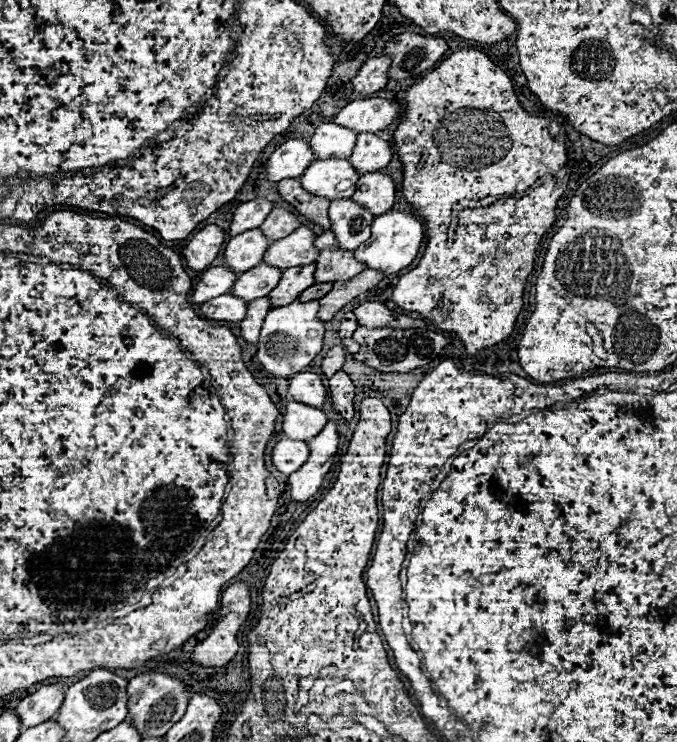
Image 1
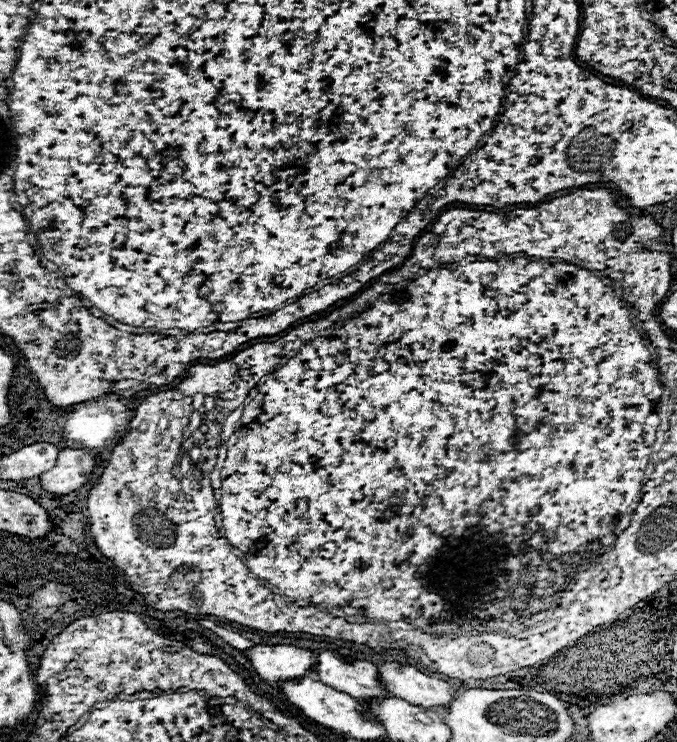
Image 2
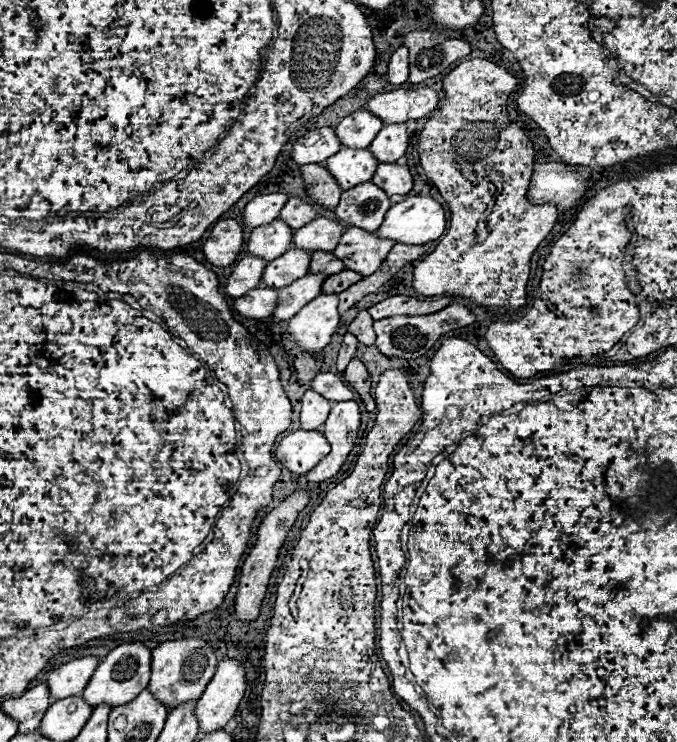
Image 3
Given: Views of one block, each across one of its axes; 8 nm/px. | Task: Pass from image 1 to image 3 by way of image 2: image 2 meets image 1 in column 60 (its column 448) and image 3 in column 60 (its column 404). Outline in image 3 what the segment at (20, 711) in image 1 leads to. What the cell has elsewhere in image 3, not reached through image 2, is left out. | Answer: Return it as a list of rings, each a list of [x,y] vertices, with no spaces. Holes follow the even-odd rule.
[[[86,656],[86,658],[78,658],[78,660],[70,660],[66,664],[62,664],[60,668],[52,670],[48,674],[48,678],[44,680],[48,690],[50,690],[50,698],[52,702],[62,700],[64,696],[76,696],[82,694],[90,676],[94,674],[96,666],[98,666],[98,658],[94,656]]]

